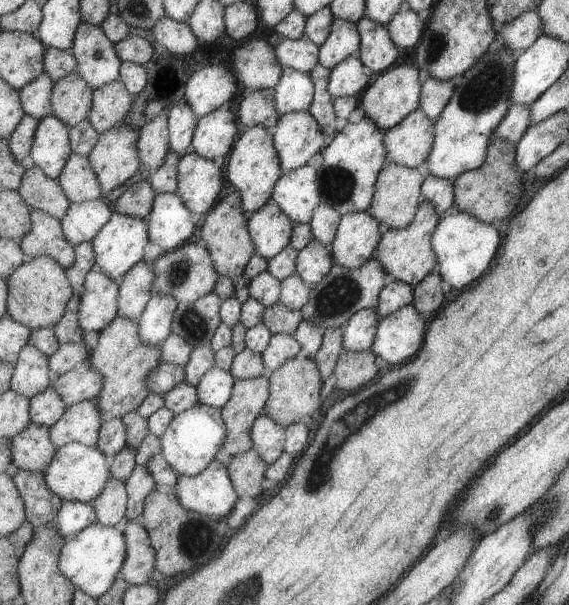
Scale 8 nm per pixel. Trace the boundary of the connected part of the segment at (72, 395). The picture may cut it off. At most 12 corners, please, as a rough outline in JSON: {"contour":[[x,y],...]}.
{"contour":[[71,370],[52,385],[68,407],[97,399],[105,377]]}

